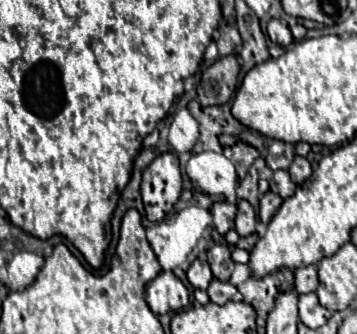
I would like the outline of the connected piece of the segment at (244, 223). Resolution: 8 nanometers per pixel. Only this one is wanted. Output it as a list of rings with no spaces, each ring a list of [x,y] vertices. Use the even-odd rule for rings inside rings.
[[[240,200],[238,202],[238,214],[236,214],[236,220],[234,222],[236,222],[234,230],[240,236],[254,234],[254,230],[256,230],[256,212],[254,212],[254,208],[246,200]]]

